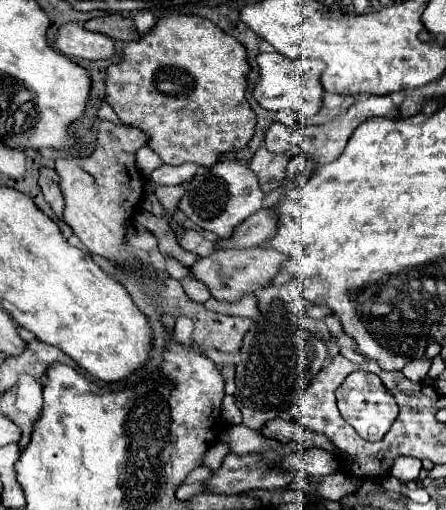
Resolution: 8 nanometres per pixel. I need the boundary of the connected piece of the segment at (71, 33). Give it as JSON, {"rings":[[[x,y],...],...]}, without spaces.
{"rings":[[[65,23],[57,29],[53,47],[67,57],[107,59],[113,55],[113,41],[101,33],[91,33],[79,23]]]}

